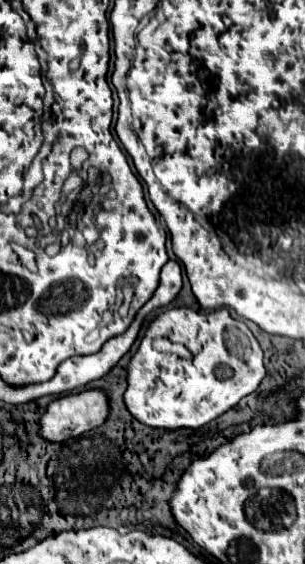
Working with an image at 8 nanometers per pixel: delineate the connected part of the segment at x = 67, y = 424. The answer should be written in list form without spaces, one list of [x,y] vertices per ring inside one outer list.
[[[99,389],[65,395],[49,403],[43,419],[39,419],[39,435],[51,443],[61,443],[103,425],[107,413],[109,401]]]

